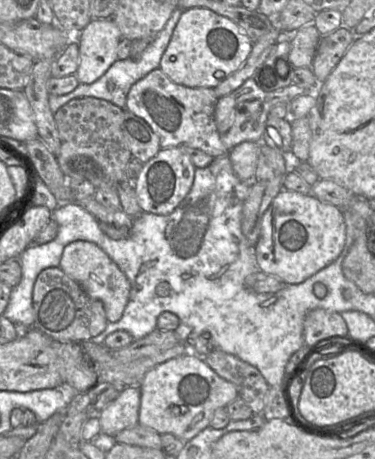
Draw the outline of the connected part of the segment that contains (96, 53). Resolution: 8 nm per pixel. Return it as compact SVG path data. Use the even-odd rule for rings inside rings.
M111 18L92 19L78 35L73 35L71 40L76 40L79 47L79 65L74 74L79 83L93 83L118 60L117 50L121 39L122 34Z

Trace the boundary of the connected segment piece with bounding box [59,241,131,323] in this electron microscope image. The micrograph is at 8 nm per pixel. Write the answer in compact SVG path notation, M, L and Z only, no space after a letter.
M88 241L71 242L64 248L59 267L68 277L76 281L89 297L102 302L108 322L115 323L122 318L129 301L131 285L126 275L100 247Z

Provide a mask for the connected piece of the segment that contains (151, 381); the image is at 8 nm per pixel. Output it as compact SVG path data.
M188 352L148 371L139 385L141 401L138 423L157 433L172 434L187 442L207 428L215 411L239 397L237 387L221 378L202 357Z

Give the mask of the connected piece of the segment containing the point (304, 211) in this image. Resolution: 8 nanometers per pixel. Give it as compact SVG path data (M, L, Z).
M283 189L263 215L259 240L255 246L257 265L260 271L277 277L285 284L300 284L334 262L345 242L346 223L341 208L324 203L312 194Z

